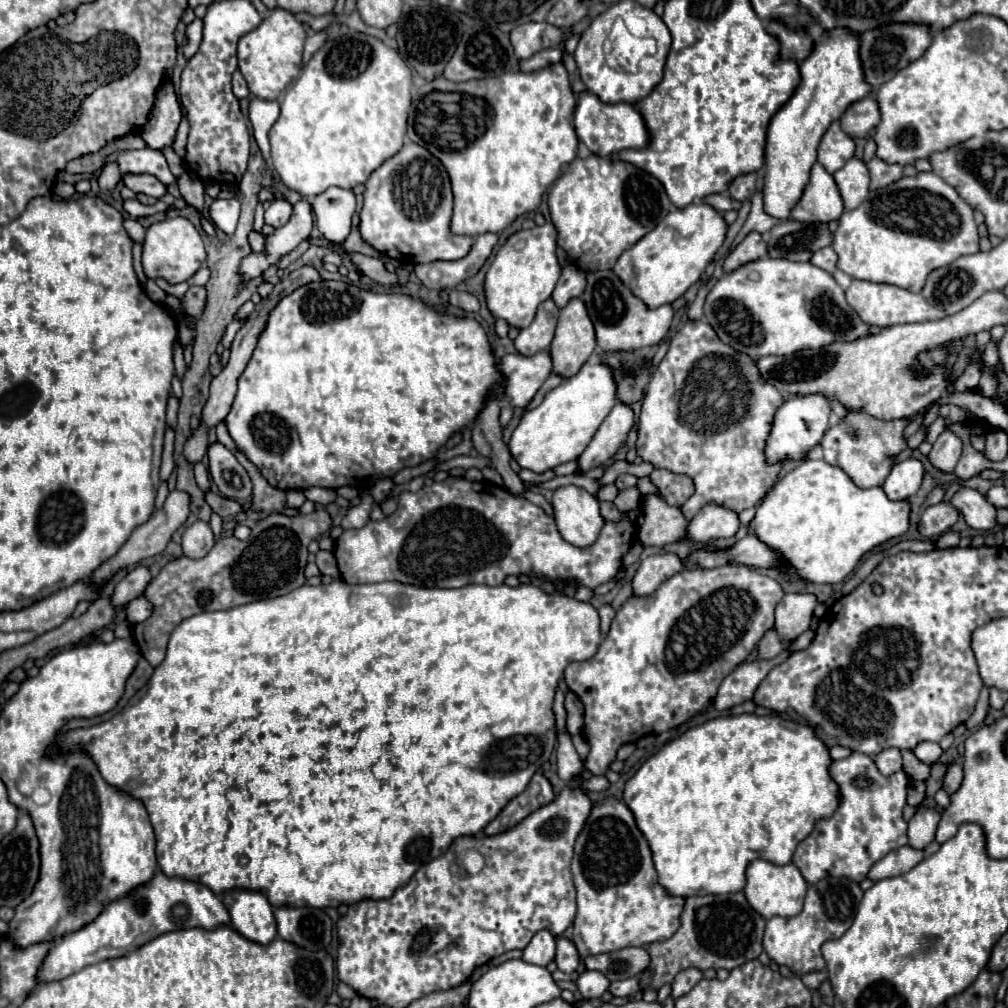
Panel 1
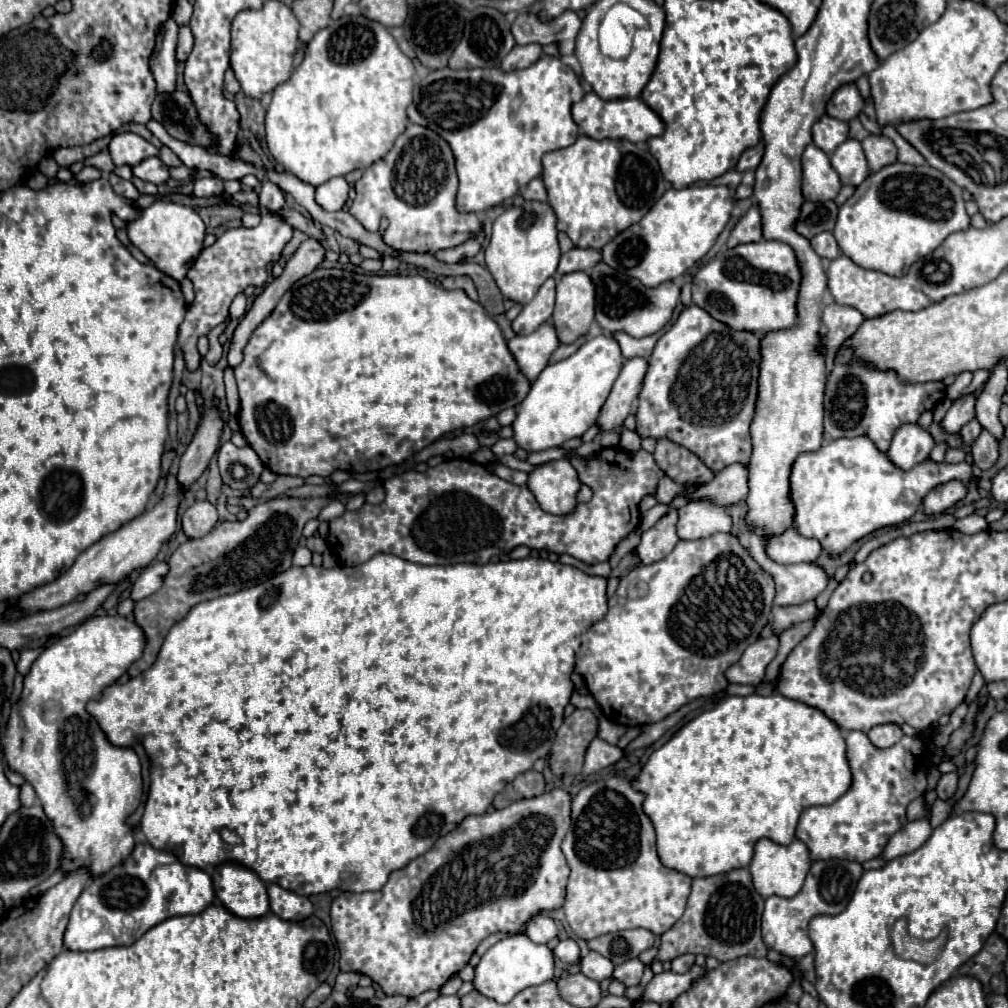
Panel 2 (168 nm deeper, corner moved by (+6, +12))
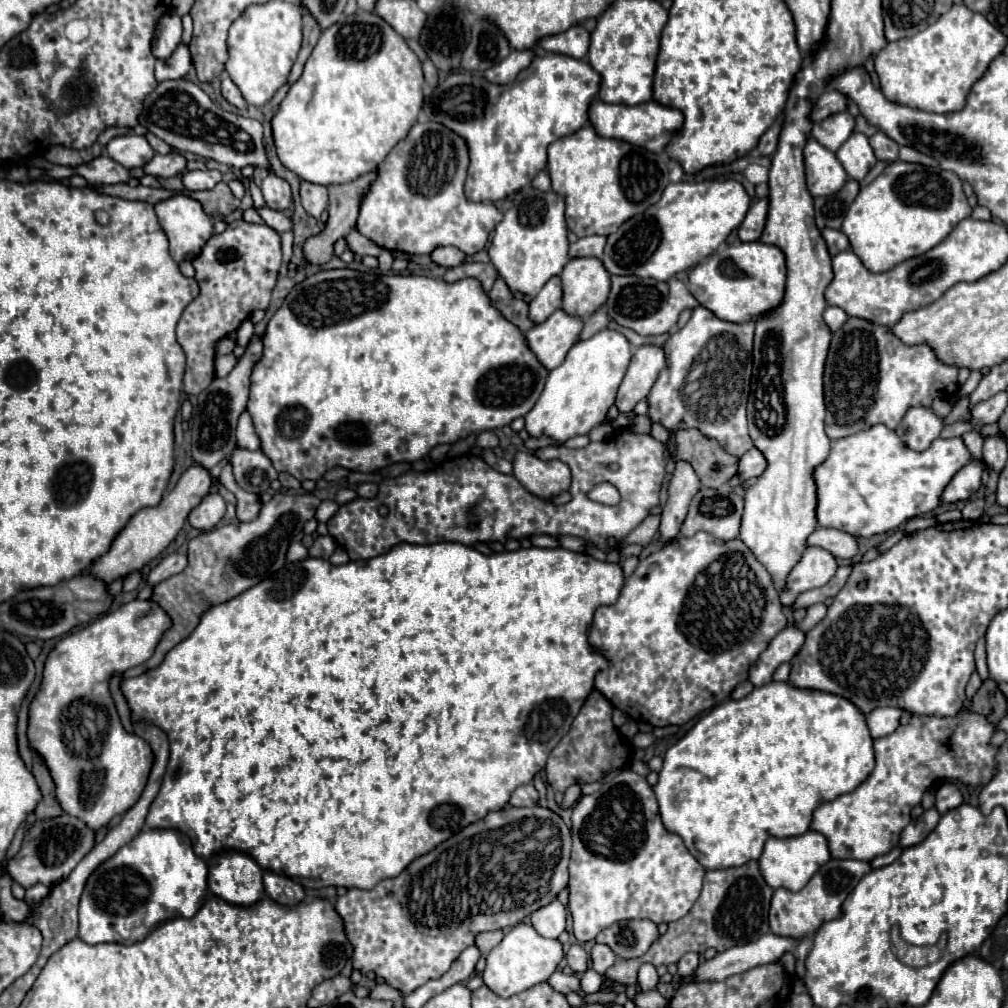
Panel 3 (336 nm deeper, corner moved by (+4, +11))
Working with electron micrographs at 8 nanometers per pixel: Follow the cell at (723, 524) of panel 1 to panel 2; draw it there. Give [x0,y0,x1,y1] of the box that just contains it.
[691,464,747,506]

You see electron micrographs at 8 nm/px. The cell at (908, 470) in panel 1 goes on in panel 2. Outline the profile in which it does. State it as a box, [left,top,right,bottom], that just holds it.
[887,422,935,470]

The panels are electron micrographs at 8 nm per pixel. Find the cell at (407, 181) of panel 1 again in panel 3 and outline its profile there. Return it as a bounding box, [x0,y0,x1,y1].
[357,121,503,255]

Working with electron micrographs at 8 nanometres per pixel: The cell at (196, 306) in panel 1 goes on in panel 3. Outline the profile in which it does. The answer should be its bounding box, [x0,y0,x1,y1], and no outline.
[177,221,281,395]

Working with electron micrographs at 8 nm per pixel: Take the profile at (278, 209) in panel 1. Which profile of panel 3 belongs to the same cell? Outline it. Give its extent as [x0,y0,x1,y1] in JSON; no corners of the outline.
[261,173,291,211]

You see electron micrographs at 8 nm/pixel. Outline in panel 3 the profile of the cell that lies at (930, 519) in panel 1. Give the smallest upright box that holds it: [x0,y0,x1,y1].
[941,461,983,503]

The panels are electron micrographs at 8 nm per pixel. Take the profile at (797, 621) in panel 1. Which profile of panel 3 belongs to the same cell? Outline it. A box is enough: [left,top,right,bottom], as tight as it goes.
[781,547,837,605]

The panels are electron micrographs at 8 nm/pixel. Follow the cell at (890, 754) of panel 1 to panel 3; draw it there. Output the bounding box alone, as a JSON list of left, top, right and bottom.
[867,707,901,739]

